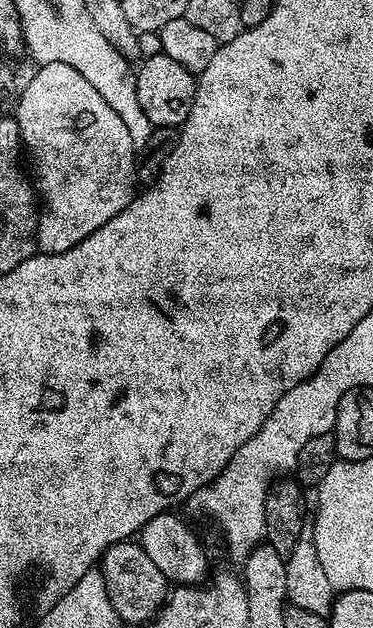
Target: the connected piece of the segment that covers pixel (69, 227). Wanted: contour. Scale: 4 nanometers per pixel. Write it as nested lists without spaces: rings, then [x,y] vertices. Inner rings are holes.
[[[41,64],[37,69],[38,71],[31,76],[30,83],[27,86],[25,83],[21,87],[17,102],[16,121],[22,145],[27,151],[30,149],[30,162],[34,165],[32,185],[40,199],[36,246],[43,254],[59,254],[68,252],[68,248],[80,244],[80,240],[84,240],[89,234],[96,232],[96,228],[108,224],[108,220],[112,220],[112,216],[116,216],[120,212],[124,212],[124,208],[128,208],[128,204],[136,193],[136,147],[132,144],[132,136],[128,136],[128,128],[124,128],[124,120],[120,120],[120,116],[116,116],[116,112],[112,112],[112,108],[108,108],[104,96],[100,96],[100,92],[96,92],[96,88],[92,88],[92,84],[88,84],[88,80],[84,80],[84,76],[80,76],[80,72],[76,72],[76,68],[72,68],[72,64]]]

